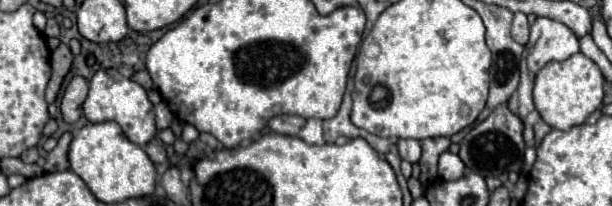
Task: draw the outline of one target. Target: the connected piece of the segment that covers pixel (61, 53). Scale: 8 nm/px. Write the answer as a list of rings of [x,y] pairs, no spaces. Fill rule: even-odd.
[[[60,44],[54,52],[52,52],[52,78],[48,82],[48,88],[46,88],[46,102],[48,104],[54,104],[56,96],[58,96],[58,90],[62,86],[62,80],[64,76],[68,74],[70,66],[72,66],[72,54],[70,54],[70,48],[66,44]]]

